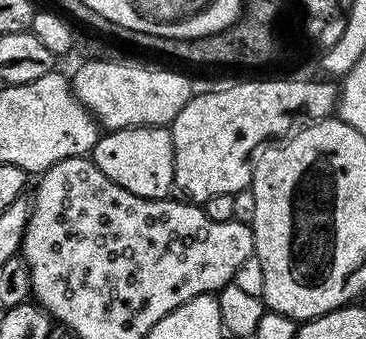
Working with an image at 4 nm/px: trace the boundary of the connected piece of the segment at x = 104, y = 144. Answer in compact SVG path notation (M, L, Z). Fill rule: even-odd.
M145 126L105 131L92 148L90 159L96 163L98 170L102 170L102 174L106 174L106 178L110 178L110 182L118 182L122 190L130 190L130 194L138 198L166 200L173 191L174 142L167 127Z

